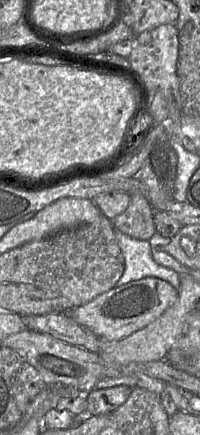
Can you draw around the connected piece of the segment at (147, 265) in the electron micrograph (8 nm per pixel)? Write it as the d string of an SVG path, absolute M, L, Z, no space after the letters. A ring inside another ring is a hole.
M115 226L113 230L124 257L124 271L116 286L145 277L156 277L170 283L179 291L180 275L173 269L161 266L154 261L149 241L133 239Z

